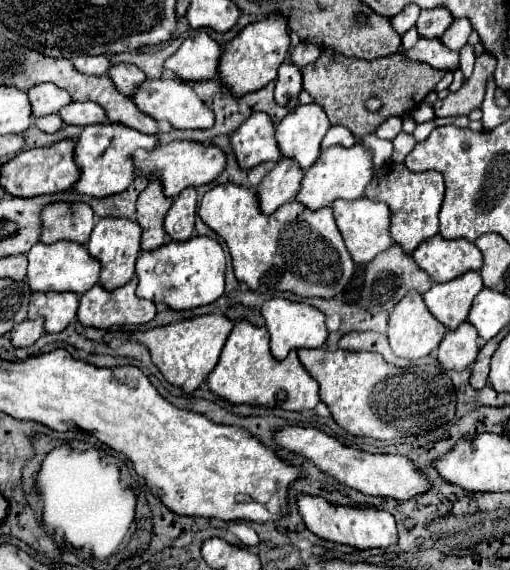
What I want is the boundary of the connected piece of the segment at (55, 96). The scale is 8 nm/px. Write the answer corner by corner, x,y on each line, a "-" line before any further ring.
40,84
28,90
28,98
32,100
32,114
38,116
48,116
48,114
58,114
60,108
72,102
72,96
54,86
54,84

